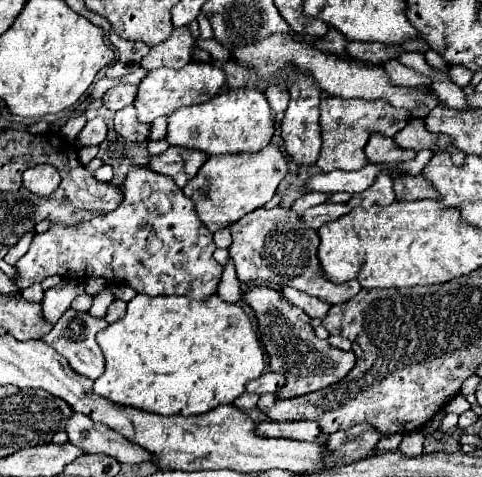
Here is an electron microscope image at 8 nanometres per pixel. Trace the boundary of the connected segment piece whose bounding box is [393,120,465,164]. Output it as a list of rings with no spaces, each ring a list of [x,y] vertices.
[[[411,120],[395,138],[395,144],[399,148],[409,148],[409,150],[423,150],[423,148],[431,148],[433,152],[441,150],[447,146],[447,150],[451,152],[453,156],[453,162],[455,164],[461,164],[463,158],[465,158],[465,152],[457,150],[453,144],[451,144],[451,138],[445,136],[445,134],[435,134],[435,132],[429,132],[423,124],[423,120]]]

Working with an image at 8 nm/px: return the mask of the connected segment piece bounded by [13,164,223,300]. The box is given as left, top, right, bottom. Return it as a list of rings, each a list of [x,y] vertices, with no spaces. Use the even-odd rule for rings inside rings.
[[[133,164],[125,178],[123,202],[117,210],[97,216],[87,224],[79,226],[51,226],[45,234],[35,234],[27,254],[19,260],[19,273],[13,279],[17,288],[25,290],[43,278],[59,274],[75,280],[91,276],[105,276],[109,282],[131,286],[139,294],[165,294],[165,296],[189,296],[193,300],[205,300],[217,290],[223,266],[213,260],[213,234],[199,220],[193,202],[181,192],[181,188],[165,174],[153,172],[149,166]]]

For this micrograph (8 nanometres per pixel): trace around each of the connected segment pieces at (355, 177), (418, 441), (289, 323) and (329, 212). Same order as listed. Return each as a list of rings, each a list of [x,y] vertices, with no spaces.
[[[367,164],[365,168],[361,168],[357,172],[341,172],[341,170],[319,172],[307,180],[307,190],[325,192],[325,194],[333,194],[333,192],[357,194],[357,192],[363,192],[365,188],[369,188],[381,170],[391,172],[391,168],[377,166],[377,164]]]
[[[413,432],[409,436],[403,436],[399,450],[403,454],[421,454],[423,452],[423,434],[421,432]]]
[[[251,286],[243,292],[243,300],[255,312],[259,334],[261,334],[261,344],[265,346],[267,356],[269,356],[269,368],[273,372],[283,372],[285,376],[285,384],[283,388],[277,390],[275,396],[279,400],[297,398],[301,394],[321,390],[345,378],[347,372],[355,364],[353,352],[343,352],[339,348],[333,348],[327,340],[317,338],[311,328],[311,318],[301,308],[293,306],[291,302],[279,296],[283,294],[273,288],[265,288],[265,286]]]
[[[327,202],[327,204],[321,204],[321,206],[313,206],[309,210],[305,210],[305,214],[301,216],[301,220],[311,226],[311,228],[321,228],[325,222],[329,220],[335,220],[335,218],[341,218],[341,214],[347,214],[349,208],[347,204],[333,204],[333,202]]]

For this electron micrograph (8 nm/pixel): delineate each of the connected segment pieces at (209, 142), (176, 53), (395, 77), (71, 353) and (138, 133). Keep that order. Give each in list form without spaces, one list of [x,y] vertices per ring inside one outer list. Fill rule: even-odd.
[[[253,88],[223,90],[203,104],[175,110],[167,124],[167,142],[173,146],[203,150],[207,154],[257,152],[265,148],[275,132],[275,120],[263,92]]]
[[[175,28],[171,38],[165,40],[165,44],[153,46],[149,54],[141,60],[141,66],[145,70],[155,70],[161,66],[181,70],[185,64],[193,60],[195,50],[195,38],[189,32],[189,28]]]
[[[389,60],[383,68],[385,68],[385,72],[387,72],[389,80],[391,80],[393,84],[397,84],[397,86],[413,88],[413,86],[421,86],[421,84],[425,84],[425,86],[429,86],[429,84],[431,84],[431,80],[429,80],[427,76],[417,74],[415,70],[411,70],[411,68],[403,66],[399,60]]]
[[[69,308],[63,312],[59,322],[55,322],[53,328],[43,336],[43,342],[49,344],[53,350],[57,350],[77,374],[83,374],[83,376],[95,380],[103,372],[103,354],[101,354],[99,344],[95,342],[95,336],[105,326],[107,326],[105,318],[95,318],[89,312],[77,312],[77,310]]]
[[[125,106],[115,114],[115,130],[129,142],[149,142],[151,124],[143,124],[135,118],[135,108]]]

